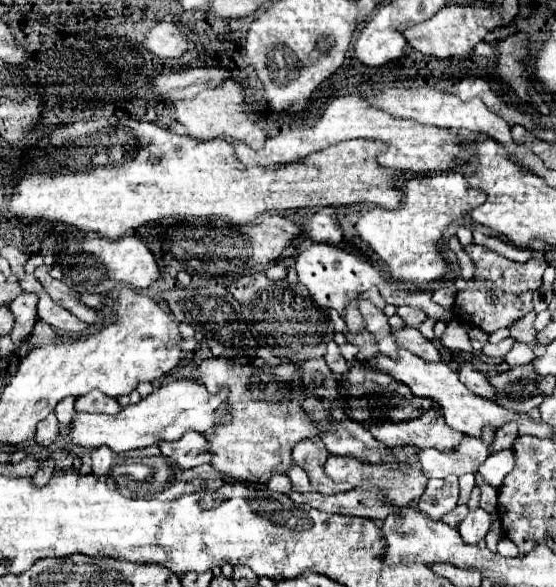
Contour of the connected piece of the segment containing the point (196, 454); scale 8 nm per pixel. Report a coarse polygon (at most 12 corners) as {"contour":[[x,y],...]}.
{"contour":[[204,433],[162,443],[162,455],[192,469],[212,459]]}

